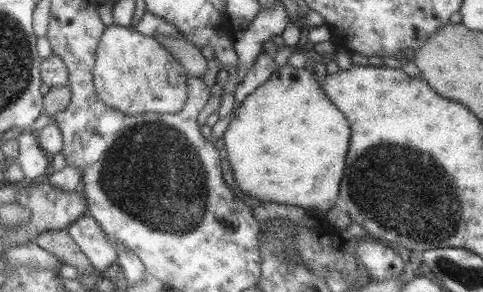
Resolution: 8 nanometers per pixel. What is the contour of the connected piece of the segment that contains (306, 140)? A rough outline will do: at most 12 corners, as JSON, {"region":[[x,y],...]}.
{"region":[[277,67],[221,135],[261,203],[339,199],[348,120]]}

